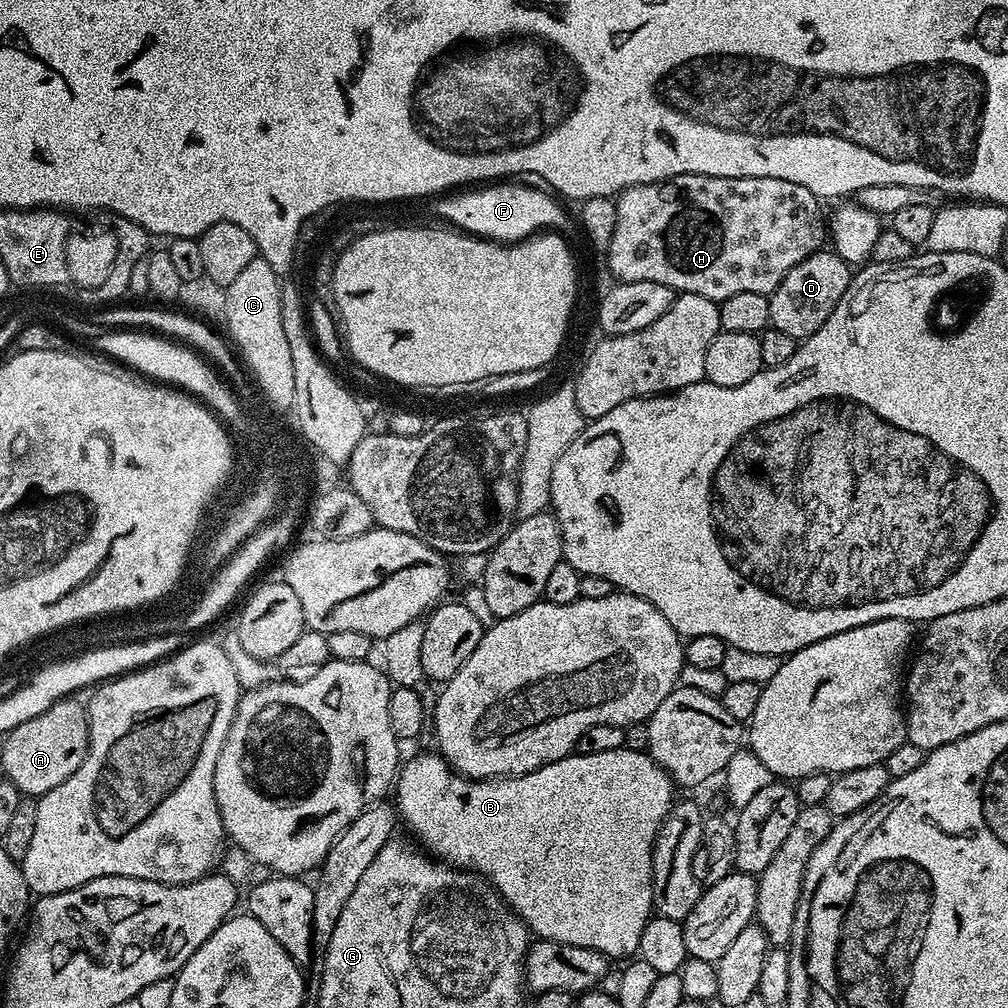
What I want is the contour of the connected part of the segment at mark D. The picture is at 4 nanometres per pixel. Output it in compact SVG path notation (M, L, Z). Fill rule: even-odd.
M821 250L810 254L788 271L786 278L782 278L782 282L768 297L771 327L782 330L782 334L790 334L790 338L798 342L803 342L807 336L814 334L814 330L818 330L818 326L822 326L822 322L826 322L826 318L830 318L834 306L838 306L842 294L846 294L853 275L853 269L834 250Z

